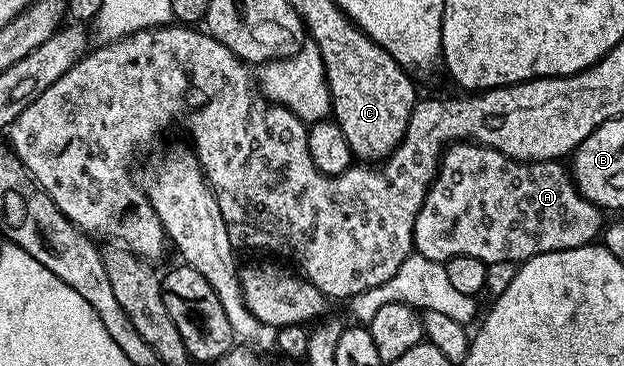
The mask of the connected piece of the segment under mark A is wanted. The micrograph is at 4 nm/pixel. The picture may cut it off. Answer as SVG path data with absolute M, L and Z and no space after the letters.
M459 141L447 148L442 154L442 159L438 163L438 173L434 176L434 181L430 184L430 190L426 193L424 203L416 215L414 224L414 247L413 252L424 255L424 259L432 259L445 263L448 259L468 255L472 259L480 259L487 265L492 263L504 263L513 261L521 263L535 257L541 253L551 253L561 249L575 249L581 245L588 245L599 240L604 229L603 210L582 197L582 193L574 186L573 176L568 172L565 164L558 161L517 161L500 151L490 149L486 145L476 145L468 141Z

